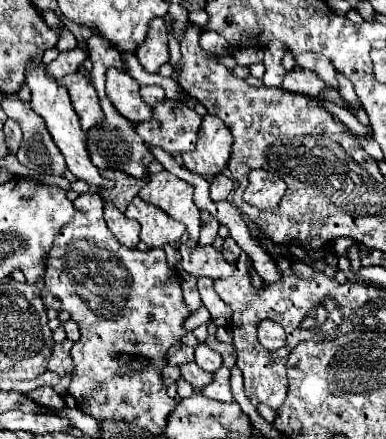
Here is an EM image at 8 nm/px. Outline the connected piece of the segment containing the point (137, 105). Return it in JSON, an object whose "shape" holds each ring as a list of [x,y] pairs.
{"shape":[[[107,70],[107,98],[113,102],[117,112],[133,124],[139,124],[153,116],[153,108],[149,108],[149,104],[143,102],[139,94],[137,80],[131,78],[125,70]]]}

